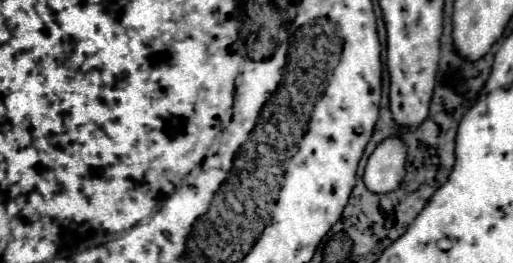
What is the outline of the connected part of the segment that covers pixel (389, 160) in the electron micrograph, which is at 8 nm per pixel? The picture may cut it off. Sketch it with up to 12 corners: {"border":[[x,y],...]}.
{"border":[[384,138],[362,176],[376,194],[394,192],[406,176],[408,146]]}

